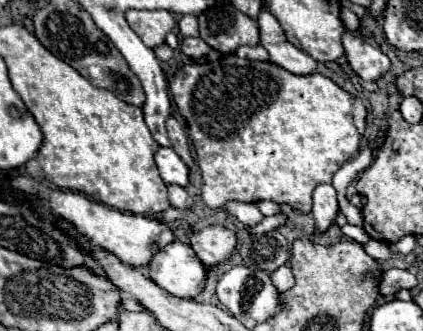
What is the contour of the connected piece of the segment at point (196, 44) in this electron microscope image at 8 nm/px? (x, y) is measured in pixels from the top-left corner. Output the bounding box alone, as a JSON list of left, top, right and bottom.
[180,37,210,59]

